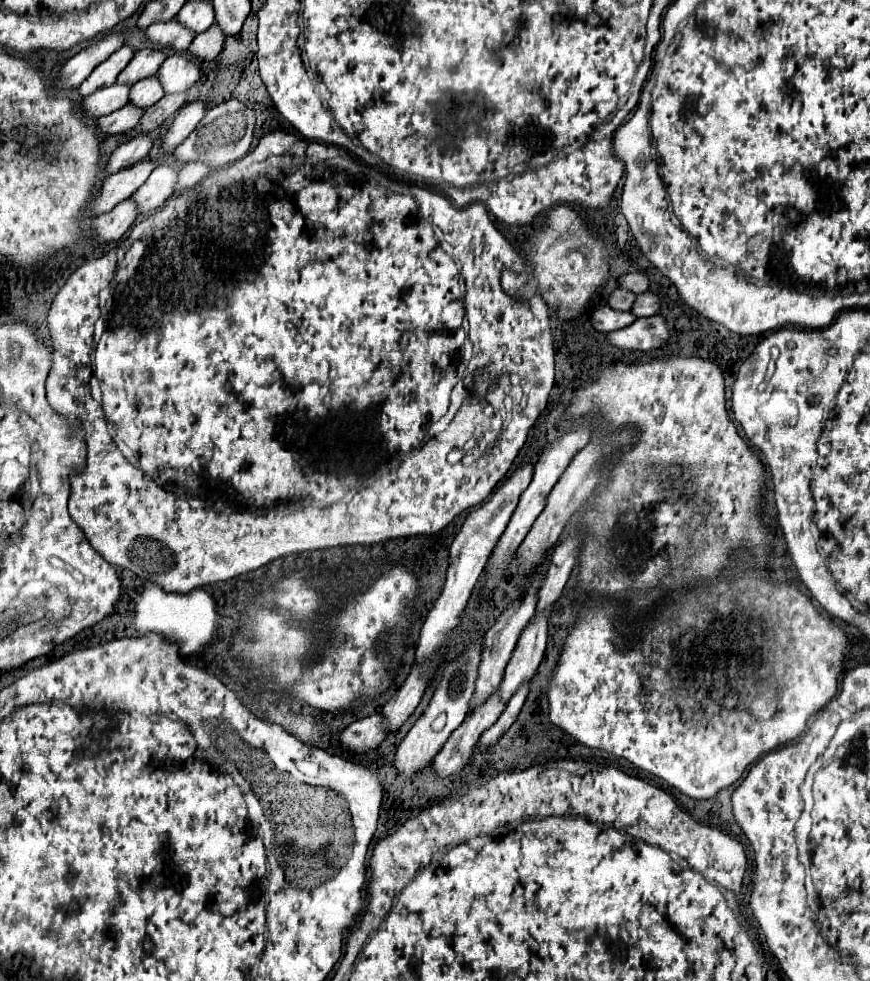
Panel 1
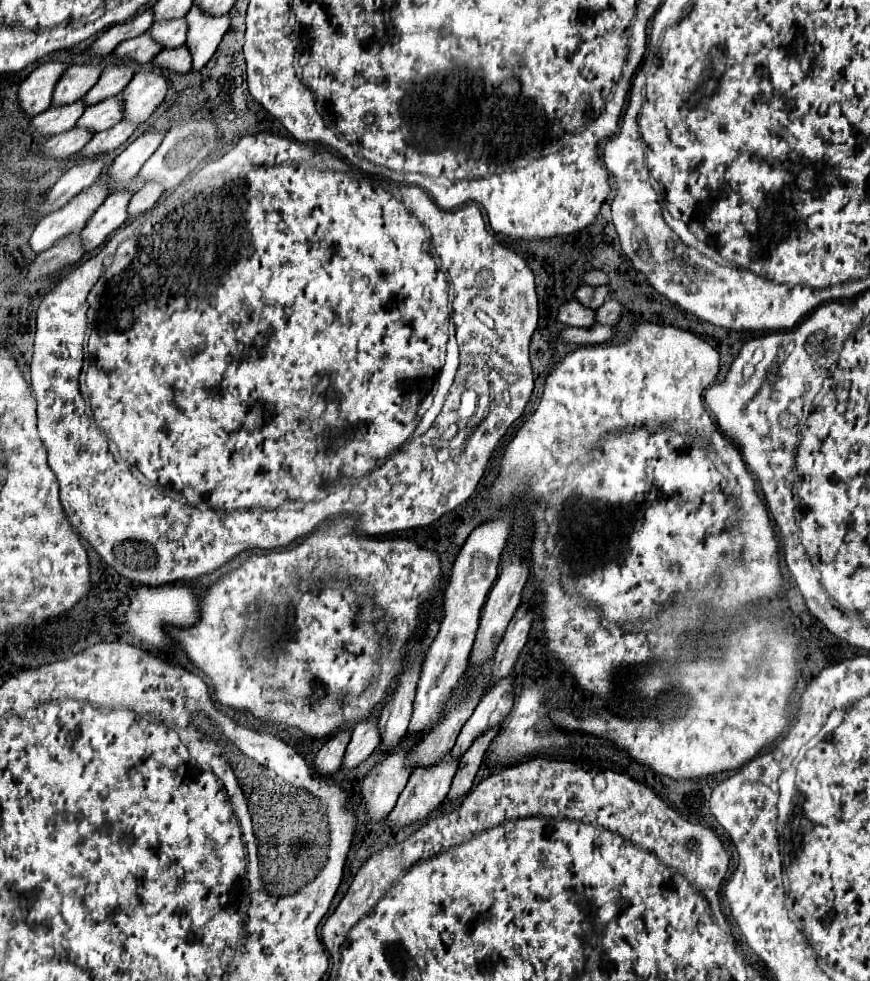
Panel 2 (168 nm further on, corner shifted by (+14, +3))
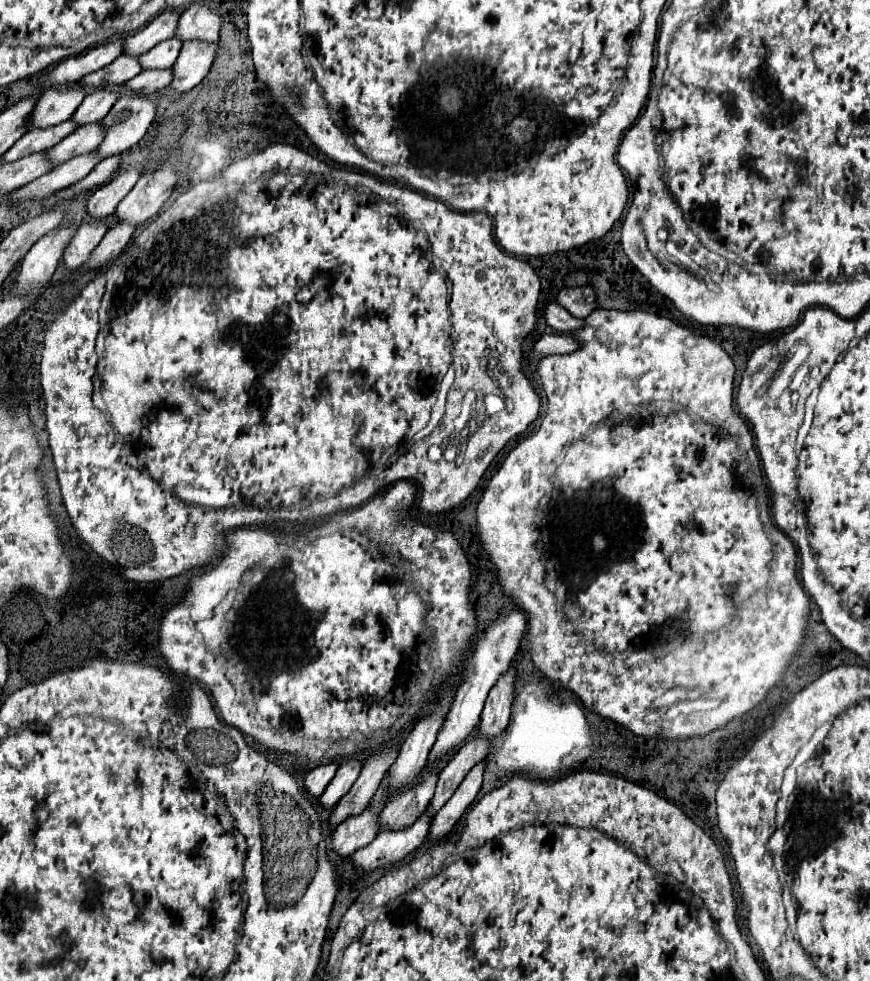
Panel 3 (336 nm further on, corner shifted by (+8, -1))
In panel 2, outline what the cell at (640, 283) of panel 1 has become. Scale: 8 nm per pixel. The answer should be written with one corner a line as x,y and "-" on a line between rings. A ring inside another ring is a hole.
590,270
590,272
586,272
582,276
582,282
590,284
590,286
602,286
602,284
608,282
608,276
604,272
600,272
600,270

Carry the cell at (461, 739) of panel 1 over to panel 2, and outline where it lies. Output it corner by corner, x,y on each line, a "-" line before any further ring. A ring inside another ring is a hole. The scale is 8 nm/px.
446,756
430,770
414,770
386,824
390,828
404,828
434,812
444,802
456,768
458,764

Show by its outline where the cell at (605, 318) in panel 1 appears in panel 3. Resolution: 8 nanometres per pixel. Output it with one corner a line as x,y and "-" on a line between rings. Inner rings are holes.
556,302
548,304
544,316
546,316
546,322
554,330
558,330
558,332
578,332
584,326
584,320
582,318
574,318
566,308
562,308

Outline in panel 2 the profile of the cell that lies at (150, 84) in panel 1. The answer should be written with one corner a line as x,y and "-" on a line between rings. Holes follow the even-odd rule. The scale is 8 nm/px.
114,96
110,100
102,100
86,108
76,126
96,134
96,132
104,132
106,128
112,128
112,124
118,124
120,120
122,120
122,100
120,96

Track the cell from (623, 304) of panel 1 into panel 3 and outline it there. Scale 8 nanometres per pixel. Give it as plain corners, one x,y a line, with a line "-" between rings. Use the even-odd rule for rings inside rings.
580,286
580,288
562,288
556,296
556,302
560,306
566,306
568,312
576,318
586,318
590,312
596,310
596,292
592,286

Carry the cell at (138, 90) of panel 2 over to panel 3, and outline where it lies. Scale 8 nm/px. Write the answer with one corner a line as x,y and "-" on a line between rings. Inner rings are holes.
126,92
102,120
102,124
106,124
106,140
98,152
102,152
102,156
114,156
138,144
154,116
156,104
148,96

